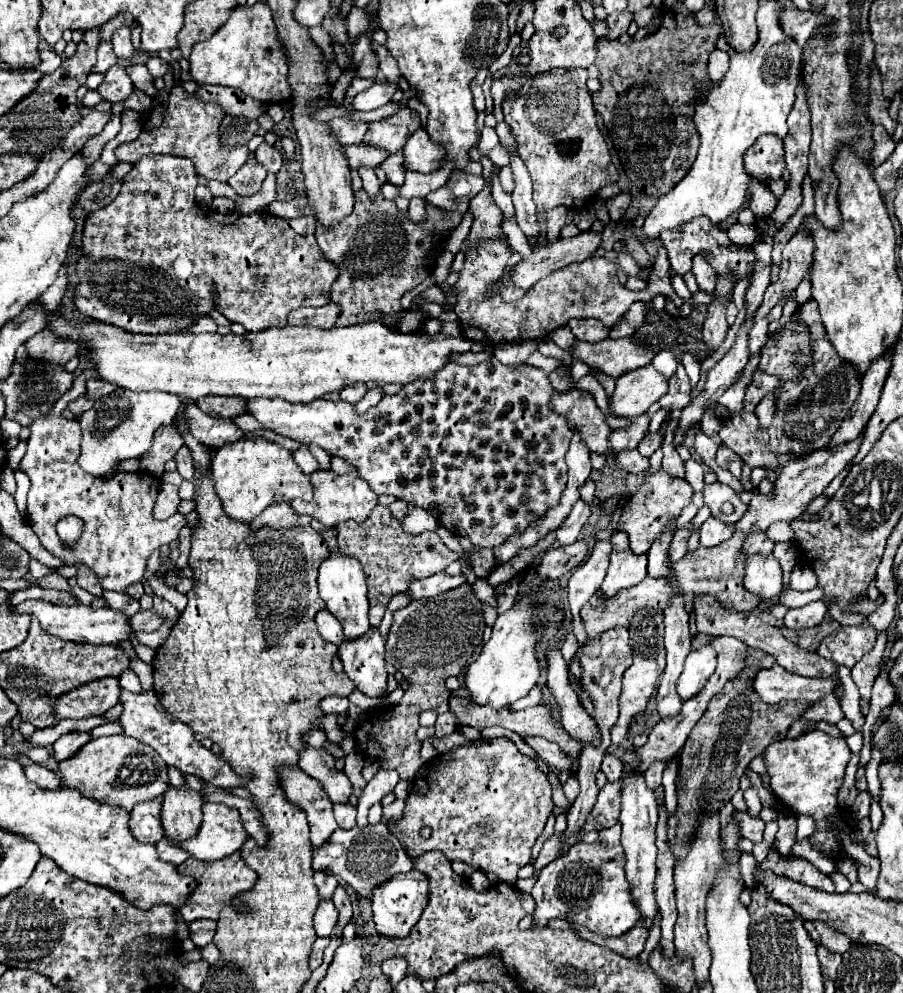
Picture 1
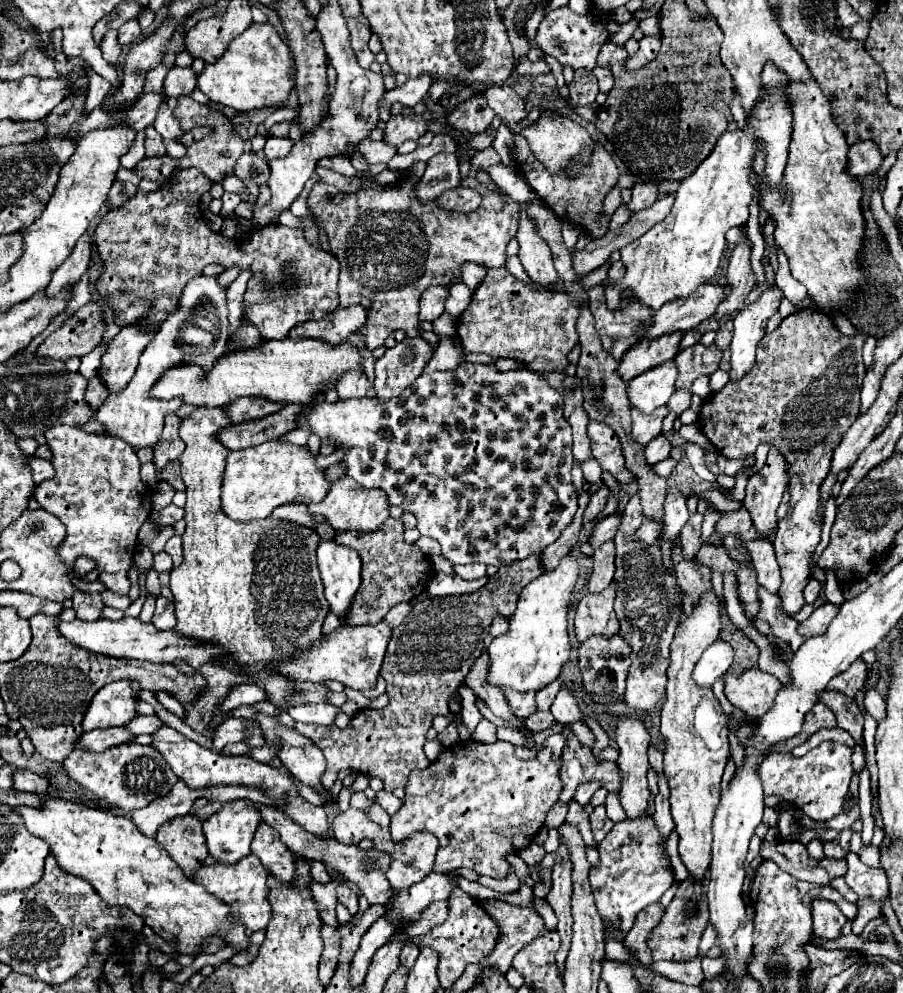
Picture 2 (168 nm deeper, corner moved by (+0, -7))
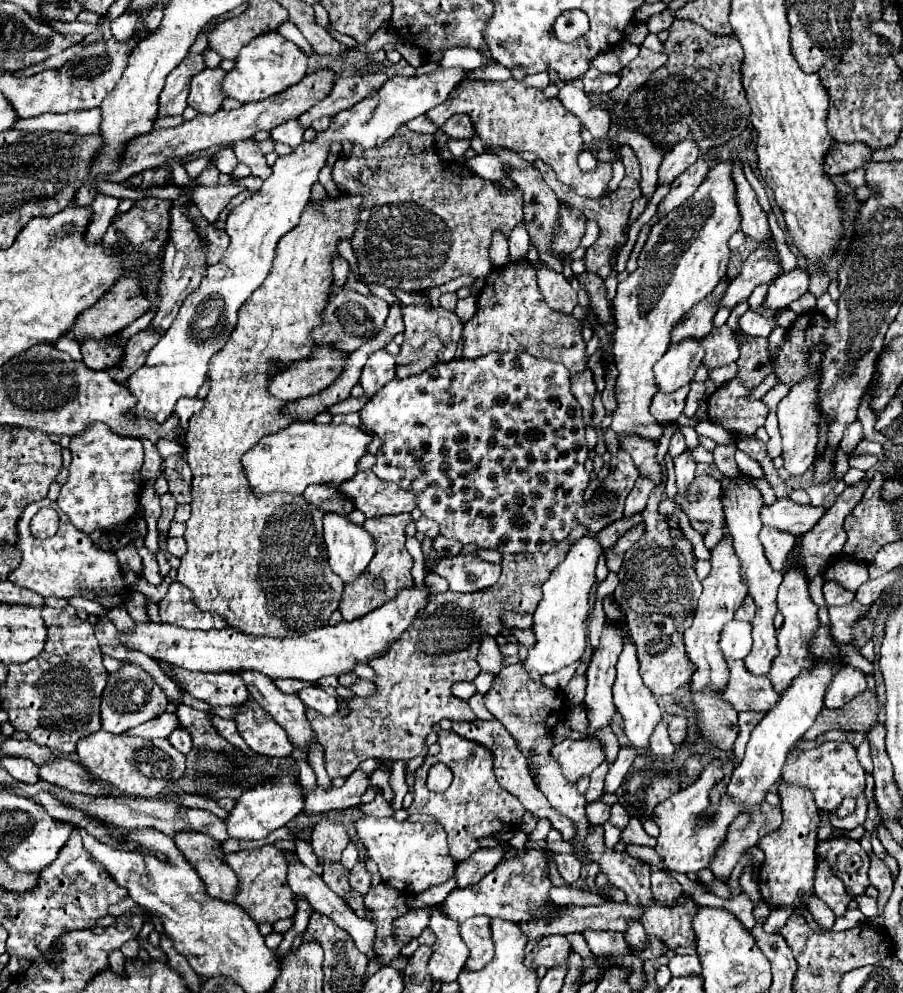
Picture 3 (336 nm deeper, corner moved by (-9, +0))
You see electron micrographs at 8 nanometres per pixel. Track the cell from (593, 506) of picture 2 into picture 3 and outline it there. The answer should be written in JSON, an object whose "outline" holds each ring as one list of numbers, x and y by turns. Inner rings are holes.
{"outline":[[575,526,567,540,553,546,547,554,519,554,519,556,503,556,503,572,495,586,485,588,481,592,435,592,429,596,429,602,417,612,413,624,401,634,401,638,379,658,371,660,369,666,375,670,377,680,375,686,379,692,371,698,355,698,349,702,349,714,347,716,331,716,325,718,319,712,307,710,309,722,313,724,313,730,317,732,317,740,321,740,321,746,325,748,325,770,331,778,343,776,347,778,353,770,357,770,361,760,373,758,379,762,403,762,407,764,415,756,427,756,427,736,433,730,437,722,443,718,449,718,453,722,475,722,477,716,469,708,467,702,455,698,451,694,451,686,455,682,473,680,479,674,477,654,481,646,483,636,497,636,505,622,503,616,507,612,517,614,533,614,539,600,541,600,541,586,551,576,557,564,567,556,573,542,587,534,585,526]]}

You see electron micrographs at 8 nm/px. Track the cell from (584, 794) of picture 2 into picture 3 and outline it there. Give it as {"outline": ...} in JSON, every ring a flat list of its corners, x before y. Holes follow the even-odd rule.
{"outline":[[621,748,621,750,619,750,617,760,613,762,613,766,609,768,609,772,607,772,607,776,605,776,605,792,613,794,613,792,619,788,621,780,623,780,623,778,627,776,627,772,629,772,629,766,631,766,633,758,635,758,635,750,631,750,631,748]]}

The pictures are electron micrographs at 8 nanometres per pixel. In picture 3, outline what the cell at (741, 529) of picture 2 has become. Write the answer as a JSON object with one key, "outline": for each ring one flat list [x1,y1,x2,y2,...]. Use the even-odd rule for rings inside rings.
{"outline":[[789,498,775,500,771,506,761,508,763,526,771,526,777,530,791,532,793,536,801,536,817,524,817,520,825,514,825,508,817,506,799,506]]}

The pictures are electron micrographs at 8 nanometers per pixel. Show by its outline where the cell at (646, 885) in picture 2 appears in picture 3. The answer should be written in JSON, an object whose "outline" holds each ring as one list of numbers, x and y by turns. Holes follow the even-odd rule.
{"outline":[[713,764,713,768,707,768,701,774,701,780,693,782,689,788,679,790,671,798,667,798,655,806,653,820,661,832,655,838,657,844,653,850,661,856,661,862,663,862,661,872,689,874,689,872,699,872,701,868,707,868,709,860,713,858,713,852,717,850,717,842,721,842,725,838,727,826,737,816,737,808,733,808,733,804,729,804,727,794,721,798,721,810,717,810,717,820,713,820,713,824,709,824,709,828,697,828,697,812,705,812,705,808,709,806,709,788,713,788,713,780,717,780,717,764]]}

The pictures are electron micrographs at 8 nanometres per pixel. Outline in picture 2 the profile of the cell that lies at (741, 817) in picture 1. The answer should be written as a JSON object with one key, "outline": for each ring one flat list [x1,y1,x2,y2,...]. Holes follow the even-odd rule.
{"outline":[[778,841,762,845,762,857,772,859,780,869,788,871,792,877,814,883,814,885,830,885,832,879,842,877,846,873,846,861,836,859,812,859,806,851,804,843,790,843,790,841]]}

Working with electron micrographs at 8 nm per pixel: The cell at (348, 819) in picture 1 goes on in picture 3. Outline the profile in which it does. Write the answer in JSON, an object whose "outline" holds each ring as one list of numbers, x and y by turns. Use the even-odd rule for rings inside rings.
{"outline":[[361,816,355,824,359,842,377,862,383,882,401,892,423,892,431,886,443,884,453,876,455,860,449,856,447,832,437,822,397,822,393,818]]}

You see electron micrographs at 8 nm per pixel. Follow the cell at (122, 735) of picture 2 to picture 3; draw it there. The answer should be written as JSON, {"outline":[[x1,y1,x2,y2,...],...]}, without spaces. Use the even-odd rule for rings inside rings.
{"outline":[[161,714,145,724,139,724,131,730,127,730,127,736,141,736,141,738,167,738,175,728,179,726,179,720,175,714]]}

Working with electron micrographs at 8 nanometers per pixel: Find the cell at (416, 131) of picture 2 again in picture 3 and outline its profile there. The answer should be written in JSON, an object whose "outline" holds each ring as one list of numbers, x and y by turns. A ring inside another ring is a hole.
{"outline":[[463,80,449,98,427,112,427,118,443,126,453,114,469,114,471,120,481,130,481,138,485,144,501,144,515,152,535,152,545,164,549,164,559,180,573,188,579,196,585,198,599,198,611,180,611,166,607,162,597,162,593,172,583,172,577,164,581,154,583,136,581,136,581,122,575,114,571,114,559,98,547,98,537,88,527,88,519,80,505,80,505,82,485,82,485,80]]}

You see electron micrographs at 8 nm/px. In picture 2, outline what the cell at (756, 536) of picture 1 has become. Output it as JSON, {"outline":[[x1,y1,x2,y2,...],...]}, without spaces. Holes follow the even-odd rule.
{"outline":[[772,447,766,465,748,481,744,499,744,507,750,511,756,531,762,537,768,535,768,531,776,529,776,509,782,501,786,487,788,465,784,463,784,455,780,455,780,449]]}

